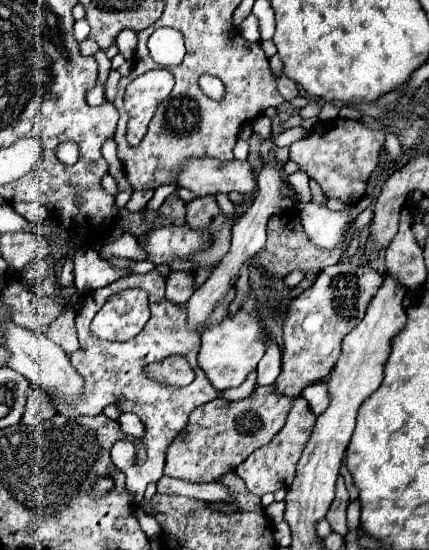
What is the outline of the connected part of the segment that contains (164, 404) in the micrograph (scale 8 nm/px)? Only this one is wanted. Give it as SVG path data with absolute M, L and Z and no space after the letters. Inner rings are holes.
M153 269L146 274L132 274L106 287L102 287L102 289L84 293L82 295L82 307L76 313L76 329L78 329L80 347L72 355L68 355L68 359L70 359L72 367L76 369L76 373L84 379L84 387L74 397L72 403L68 403L60 395L50 395L52 397L52 403L56 405L56 411L60 415L66 415L66 417L98 415L98 413L102 413L102 409L106 405L116 405L122 413L134 413L134 415L140 417L140 421L144 425L142 443L146 447L146 461L138 469L134 469L134 471L128 469L126 471L126 473L130 473L130 475L126 475L126 489L128 489L128 495L130 495L132 505L142 503L146 485L148 483L156 483L164 475L162 469L164 469L166 447L186 427L188 415L196 407L206 405L208 401L212 401L212 399L218 397L218 391L212 387L212 383L208 383L206 375L202 373L202 369L200 369L200 365L196 361L196 355L200 351L200 335L202 335L202 331L206 327L218 325L226 317L229 311L229 305L232 303L234 295L236 295L236 291L230 289L228 295L214 309L216 315L210 315L200 329L190 329L188 327L186 305L176 305L176 303L166 301L164 287L166 287L166 277L158 269ZM130 287L132 289L141 288L144 291L148 291L151 317L144 326L144 329L134 339L130 339L126 343L110 343L110 341L100 341L100 339L92 337L88 327L90 327L90 321L94 319L96 311L102 309L104 301L110 295L114 295L114 293ZM170 355L182 355L182 357L186 357L188 363L192 365L194 373L196 373L196 379L188 387L184 387L184 389L172 389L172 387L160 385L160 383L156 383L152 379L146 379L146 375L144 375L144 367L148 363L162 361L164 357L170 357Z

